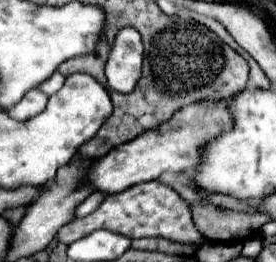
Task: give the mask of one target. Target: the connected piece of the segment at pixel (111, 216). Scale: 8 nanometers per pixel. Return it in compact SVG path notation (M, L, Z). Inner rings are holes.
M139 183L135 187L129 187L127 191L109 195L97 211L93 211L87 217L73 219L69 225L61 227L57 233L59 241L65 245L97 231L97 229L109 229L115 233L123 233L131 239L139 237L165 237L171 241L181 241L181 243L205 243L205 237L195 229L193 219L191 219L191 209L179 193L175 193L171 187L163 183Z

